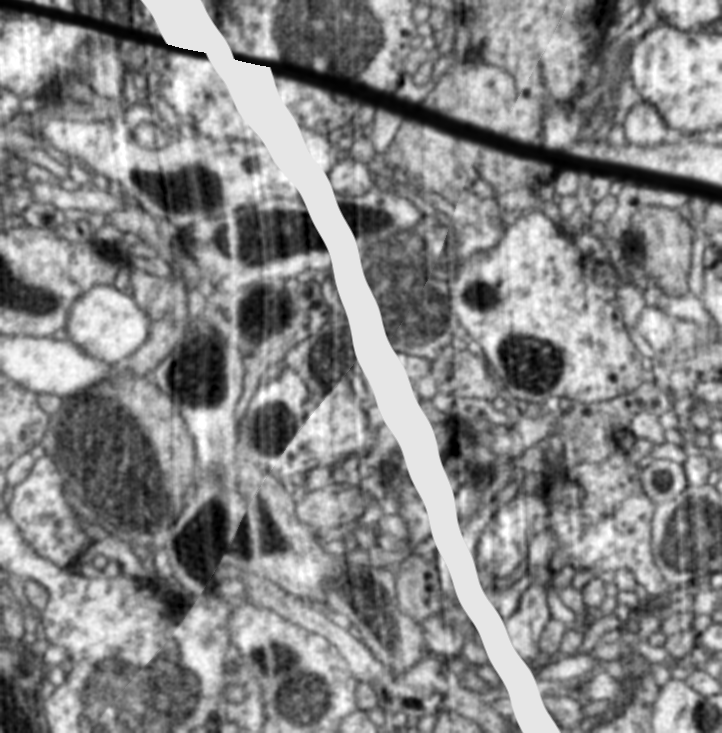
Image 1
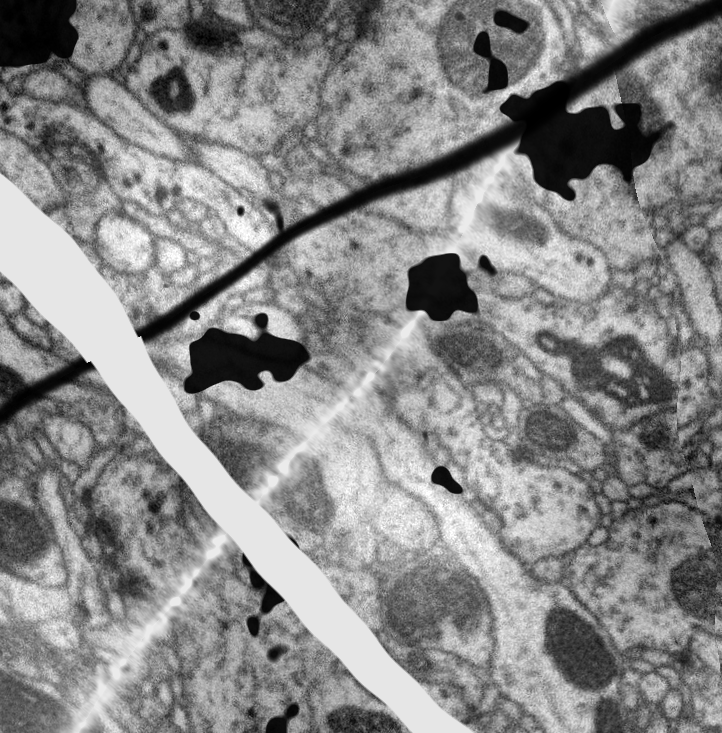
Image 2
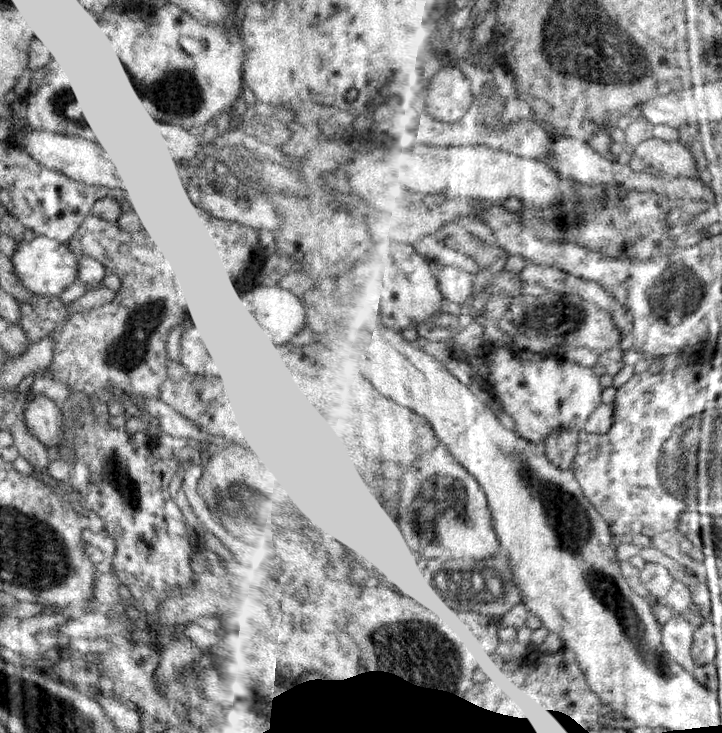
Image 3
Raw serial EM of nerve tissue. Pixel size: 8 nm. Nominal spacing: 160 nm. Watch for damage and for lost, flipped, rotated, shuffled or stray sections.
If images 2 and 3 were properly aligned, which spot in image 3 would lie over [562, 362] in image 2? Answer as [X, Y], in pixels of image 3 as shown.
[549, 243]

